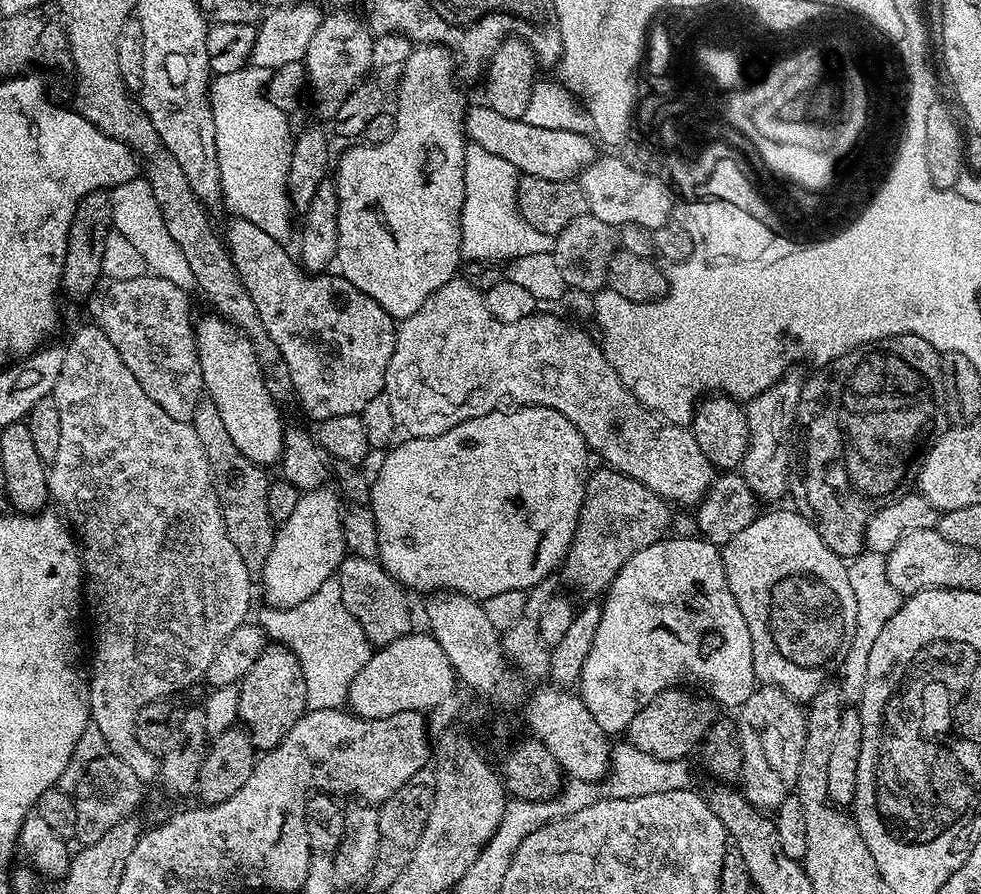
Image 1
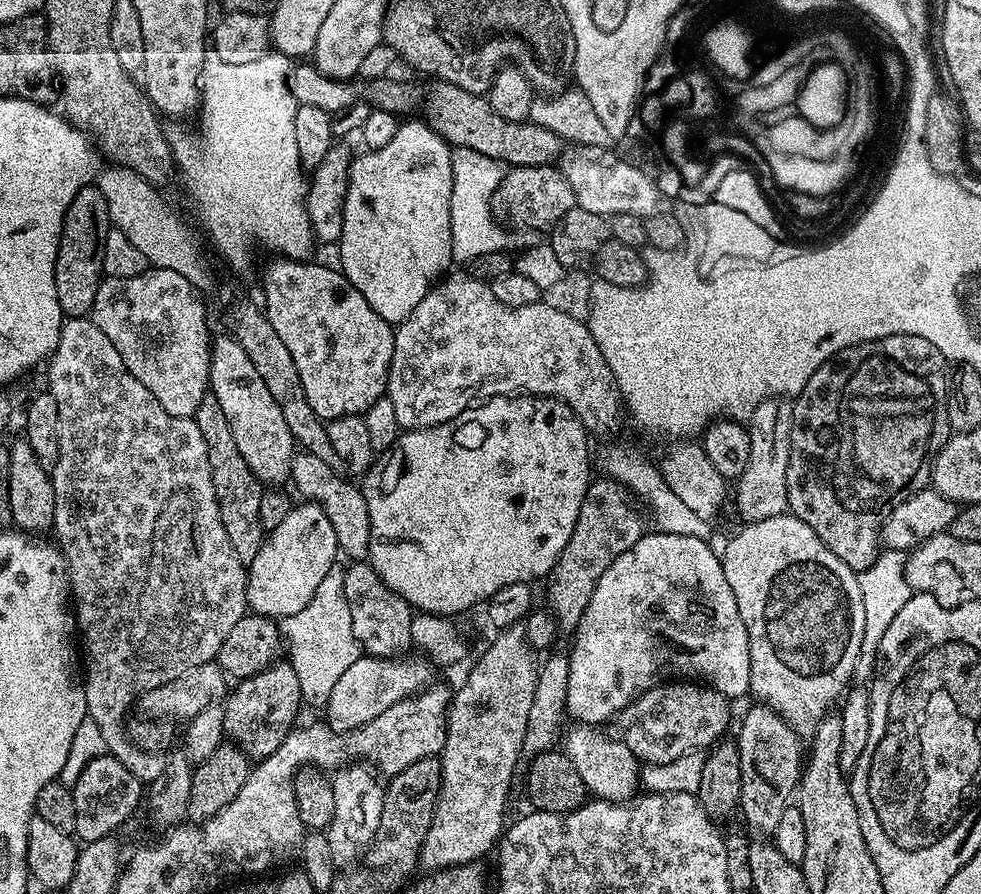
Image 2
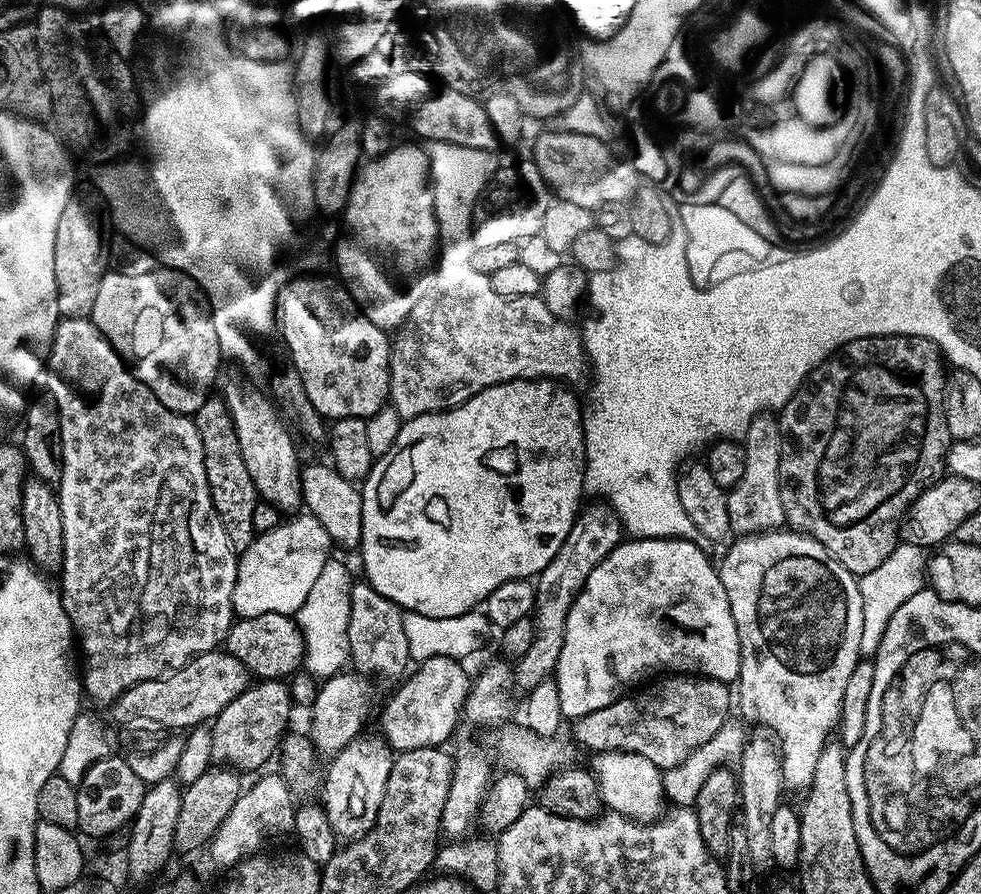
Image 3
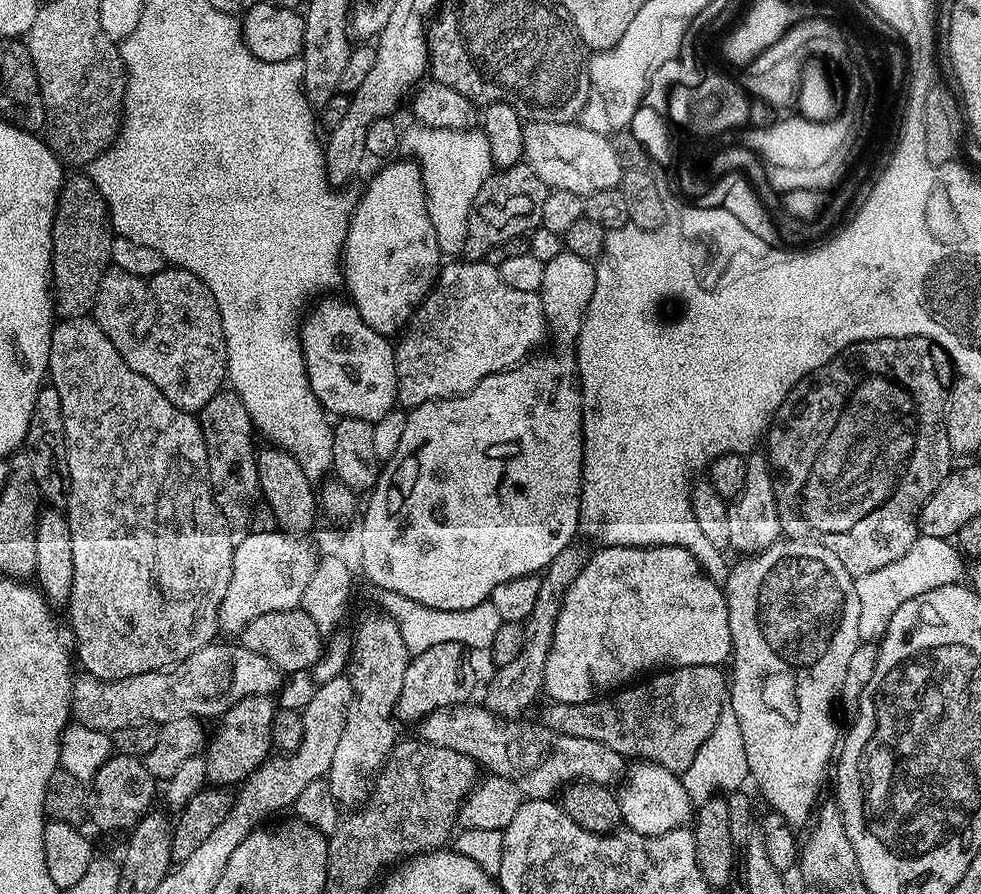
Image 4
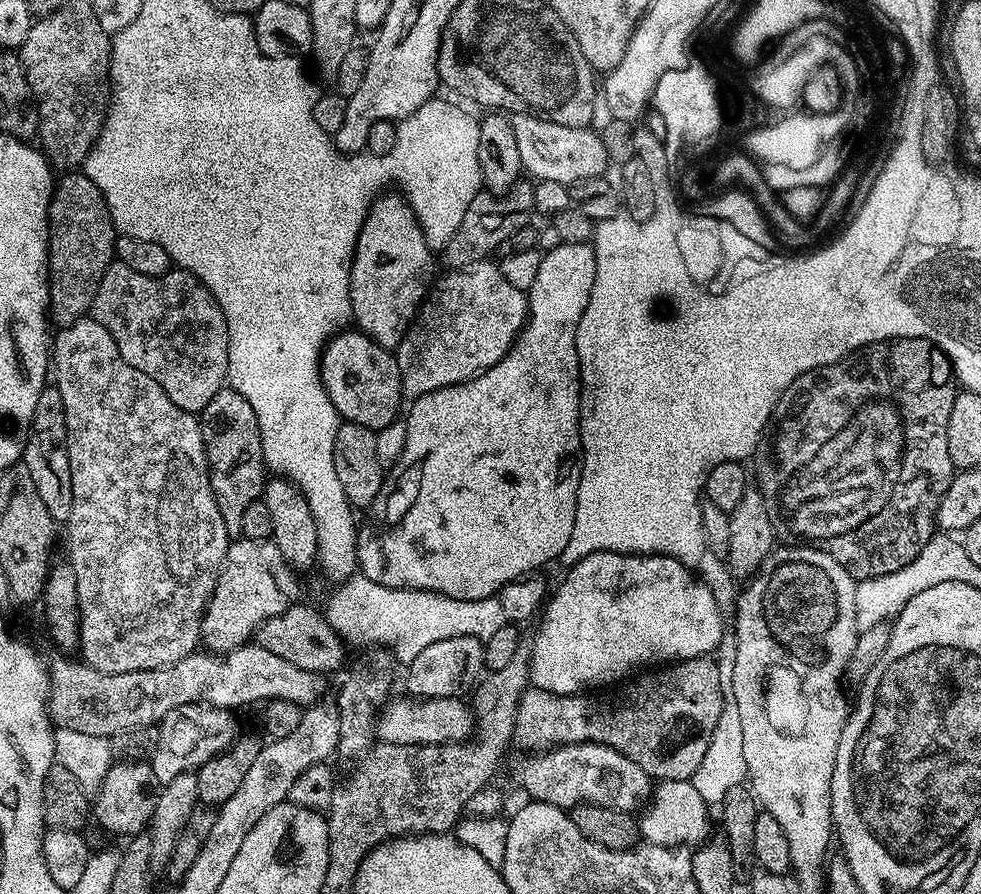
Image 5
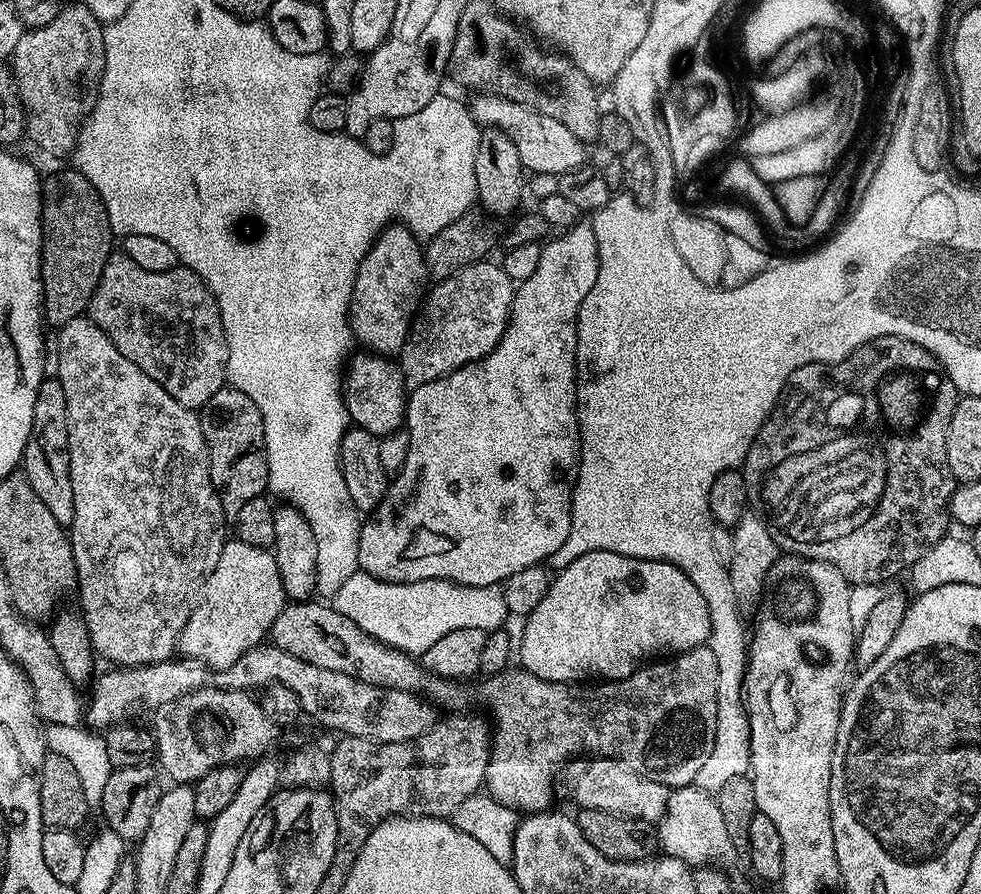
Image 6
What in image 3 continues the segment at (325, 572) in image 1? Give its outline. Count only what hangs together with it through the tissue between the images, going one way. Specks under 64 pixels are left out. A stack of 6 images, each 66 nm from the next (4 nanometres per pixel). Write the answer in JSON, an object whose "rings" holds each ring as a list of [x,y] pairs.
{"rings":[[[311,514],[293,515],[274,530],[261,532],[250,546],[239,553],[237,582],[234,584],[233,610],[237,617],[258,614],[292,616],[300,611],[310,595],[322,566],[333,555],[333,540],[318,518]]]}

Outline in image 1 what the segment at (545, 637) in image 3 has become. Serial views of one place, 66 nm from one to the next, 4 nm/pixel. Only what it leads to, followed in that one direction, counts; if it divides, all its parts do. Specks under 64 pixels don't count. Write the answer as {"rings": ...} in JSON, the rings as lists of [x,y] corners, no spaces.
{"rings":[[[600,466],[597,472],[595,469],[589,475],[584,487],[584,501],[580,507],[576,529],[568,547],[568,555],[562,561],[565,582],[570,587],[577,588],[584,598],[599,597],[612,583],[618,570],[635,552],[665,539],[667,532],[664,531],[668,527],[671,529],[674,524],[674,512],[671,510],[673,511],[669,501],[654,490],[642,486],[642,482],[638,482],[621,472],[615,472],[614,469],[607,466]]]}

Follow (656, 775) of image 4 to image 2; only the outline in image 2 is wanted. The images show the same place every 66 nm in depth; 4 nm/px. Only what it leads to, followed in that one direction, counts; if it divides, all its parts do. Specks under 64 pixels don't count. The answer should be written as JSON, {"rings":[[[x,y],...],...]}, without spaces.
{"rings":[[[579,722],[573,723],[571,726],[573,728],[568,733],[566,731],[563,733],[562,751],[565,756],[570,758],[574,770],[578,770],[578,778],[582,778],[582,782],[588,787],[589,793],[601,800],[631,801],[637,795],[636,784],[638,788],[636,755],[619,738],[613,738],[611,735],[609,735],[610,737],[603,736],[600,733],[603,731],[599,727]]]}

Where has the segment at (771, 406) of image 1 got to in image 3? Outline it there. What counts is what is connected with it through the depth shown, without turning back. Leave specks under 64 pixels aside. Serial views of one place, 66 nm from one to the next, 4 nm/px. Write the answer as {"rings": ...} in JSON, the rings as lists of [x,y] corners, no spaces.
{"rings":[[[772,414],[756,416],[754,422],[750,422],[748,435],[742,443],[746,450],[746,471],[742,478],[738,478],[734,487],[727,489],[730,526],[737,537],[770,532],[779,529],[785,523],[780,489],[782,438],[779,419]]]}

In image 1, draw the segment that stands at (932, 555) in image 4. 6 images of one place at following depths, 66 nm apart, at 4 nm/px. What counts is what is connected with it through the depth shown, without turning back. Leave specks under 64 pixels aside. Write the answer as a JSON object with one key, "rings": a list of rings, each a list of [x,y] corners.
{"rings":[[[867,550],[860,553],[848,564],[848,577],[850,587],[854,590],[854,602],[858,606],[856,629],[854,630],[854,642],[850,642],[850,650],[846,654],[842,671],[838,677],[840,694],[845,701],[859,701],[866,686],[866,670],[870,666],[870,649],[874,647],[874,641],[878,634],[882,634],[882,626],[895,612],[900,609],[902,594],[890,586],[886,578],[885,557],[878,552]]]}

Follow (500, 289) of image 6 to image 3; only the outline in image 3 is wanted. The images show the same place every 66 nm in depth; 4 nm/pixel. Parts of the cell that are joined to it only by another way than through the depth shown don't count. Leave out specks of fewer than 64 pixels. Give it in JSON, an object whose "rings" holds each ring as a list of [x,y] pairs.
{"rings":[[[441,263],[431,280],[391,341],[388,395],[391,407],[396,408],[404,420],[457,408],[474,398],[474,394],[511,380],[555,378],[576,386],[583,376],[585,379],[590,365],[584,355],[584,341],[577,325],[575,328],[575,323],[559,320],[539,295],[506,297],[498,294],[491,275],[472,268],[471,263]]]}

